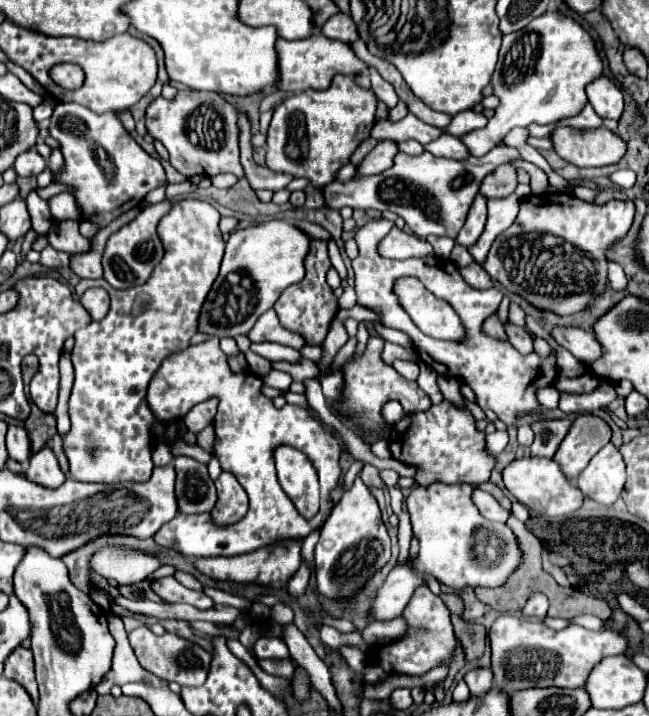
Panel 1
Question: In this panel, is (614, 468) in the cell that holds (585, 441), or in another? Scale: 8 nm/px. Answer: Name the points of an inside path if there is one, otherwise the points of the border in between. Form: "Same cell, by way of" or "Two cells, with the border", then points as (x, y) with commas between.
Two cells, with the border (574, 481), (589, 465), (591, 458), (611, 441)

